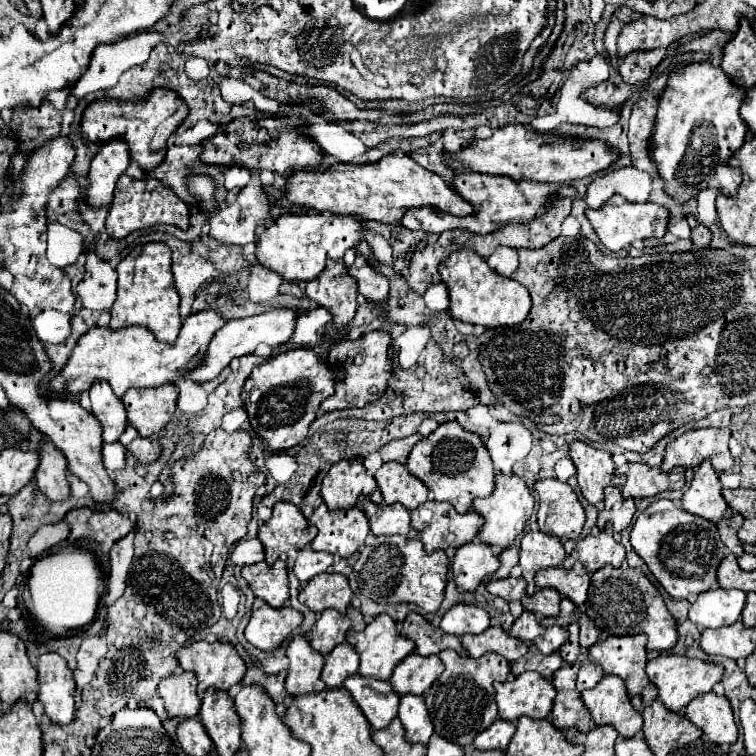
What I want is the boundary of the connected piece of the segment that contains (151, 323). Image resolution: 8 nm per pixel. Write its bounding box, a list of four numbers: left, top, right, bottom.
[109,242,181,344]

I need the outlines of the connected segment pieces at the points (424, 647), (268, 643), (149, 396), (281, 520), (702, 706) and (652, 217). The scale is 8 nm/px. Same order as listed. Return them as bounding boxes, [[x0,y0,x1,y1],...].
[[401,612,467,656],[245,598,303,652],[123,384,179,438],[259,502,317,564],[685,692,739,744],[585,196,669,252]]

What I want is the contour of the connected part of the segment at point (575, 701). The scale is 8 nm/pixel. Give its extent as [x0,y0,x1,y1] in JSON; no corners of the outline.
[549,664,591,732]

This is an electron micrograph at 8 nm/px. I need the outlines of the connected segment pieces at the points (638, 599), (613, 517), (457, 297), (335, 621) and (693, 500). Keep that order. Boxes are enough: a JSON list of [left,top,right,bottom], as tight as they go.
[[585,566,677,650],[605,488,636,532],[439,250,531,328],[309,606,365,656],[681,460,733,522]]

